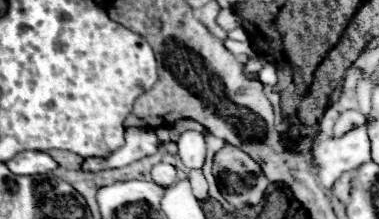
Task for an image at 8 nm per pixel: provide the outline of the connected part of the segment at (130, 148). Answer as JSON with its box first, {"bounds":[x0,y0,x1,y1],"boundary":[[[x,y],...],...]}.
{"bounds":[84,127,158,171],"boundary":[[[128,127],[126,129],[126,143],[112,153],[112,157],[106,159],[86,159],[84,169],[98,171],[98,169],[114,169],[114,167],[126,167],[146,155],[152,155],[158,151],[158,137],[150,129],[140,127]]]}

